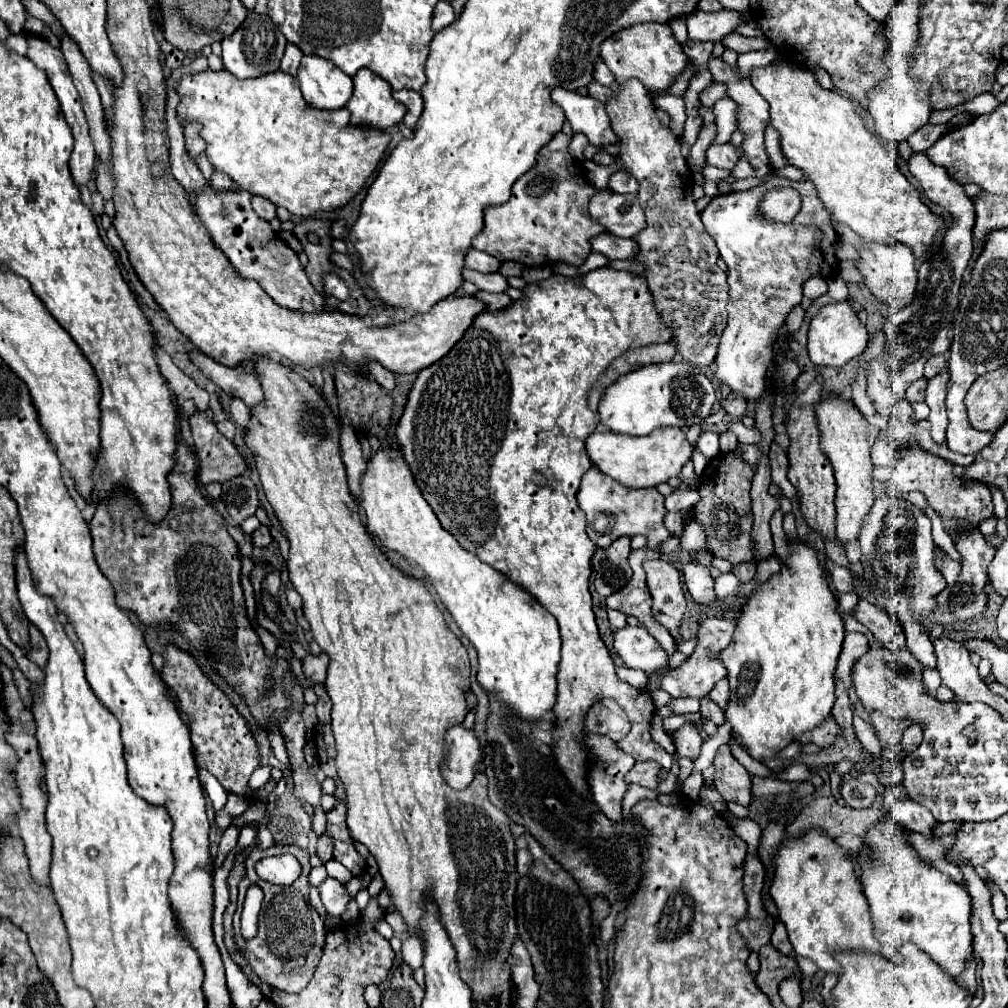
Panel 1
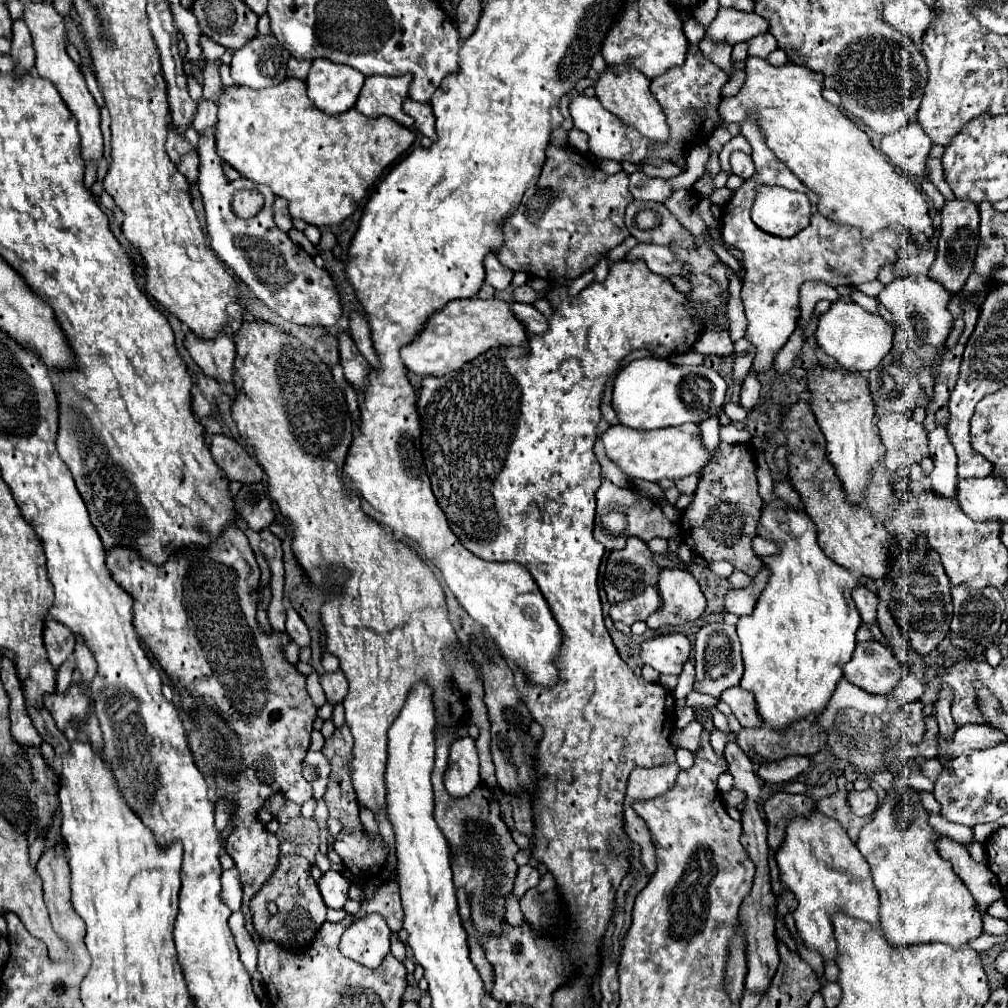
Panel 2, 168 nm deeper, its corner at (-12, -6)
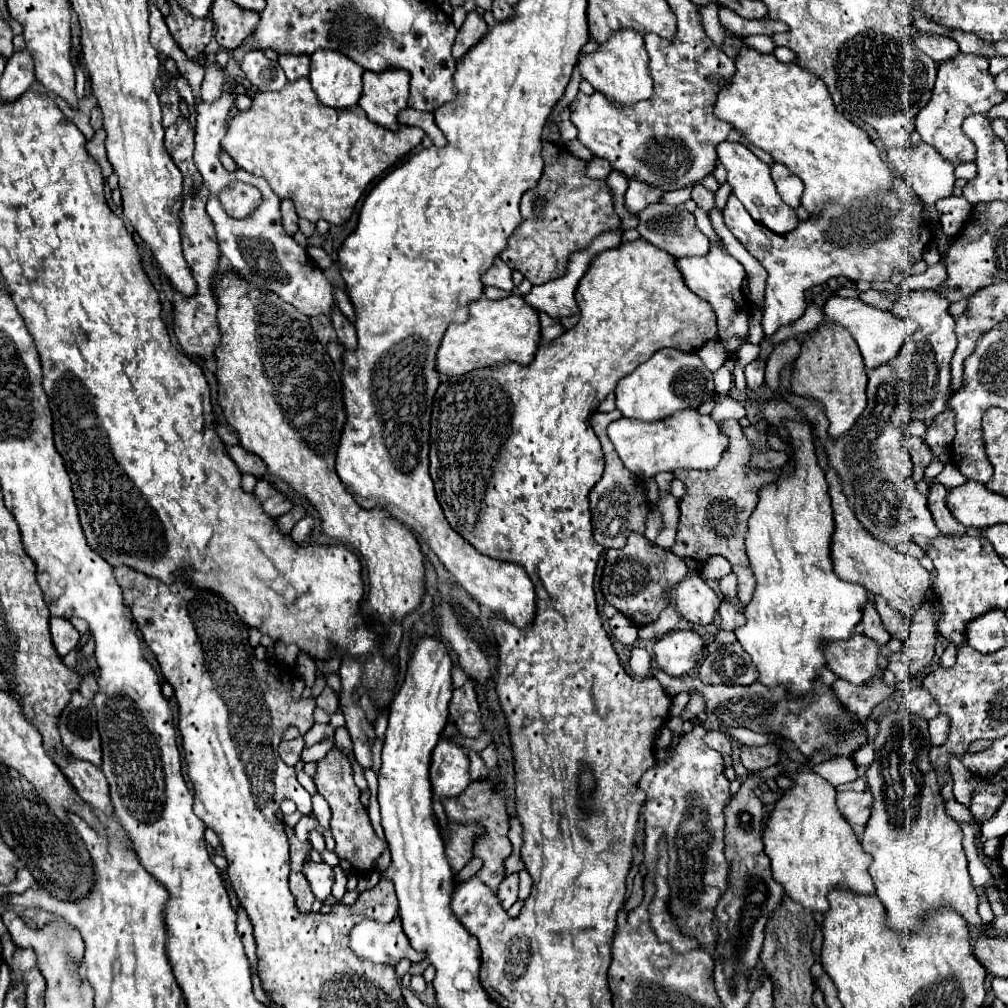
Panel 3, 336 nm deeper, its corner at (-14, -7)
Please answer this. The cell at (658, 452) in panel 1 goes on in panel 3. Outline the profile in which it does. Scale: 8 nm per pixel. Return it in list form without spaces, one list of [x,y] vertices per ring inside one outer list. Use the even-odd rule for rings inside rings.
[[[684,410],[684,414],[676,414],[676,418],[650,424],[620,418],[608,426],[608,436],[624,466],[642,478],[654,478],[658,472],[674,472],[676,468],[714,468],[728,448],[728,436],[720,430],[720,424],[712,420],[712,416],[702,416],[696,410]]]

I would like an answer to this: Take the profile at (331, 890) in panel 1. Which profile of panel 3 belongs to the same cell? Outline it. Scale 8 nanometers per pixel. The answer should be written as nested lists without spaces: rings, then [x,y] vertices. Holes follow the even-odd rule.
[[[306,860],[302,866],[302,874],[306,876],[306,880],[318,900],[324,900],[326,896],[330,896],[330,888],[334,884],[332,866],[328,866],[326,862]]]

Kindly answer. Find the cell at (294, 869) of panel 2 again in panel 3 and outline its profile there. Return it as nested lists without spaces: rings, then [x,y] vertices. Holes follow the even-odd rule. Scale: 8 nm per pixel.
[[[292,872],[290,874],[290,892],[296,900],[296,906],[300,912],[310,912],[310,906],[314,902],[314,894],[308,886],[308,880],[304,878],[302,872]]]

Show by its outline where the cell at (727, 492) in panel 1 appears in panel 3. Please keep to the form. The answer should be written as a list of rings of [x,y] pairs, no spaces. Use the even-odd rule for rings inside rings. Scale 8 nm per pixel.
[[[726,420],[724,432],[730,438],[730,446],[722,456],[720,464],[712,470],[676,470],[674,476],[686,484],[686,494],[680,500],[680,526],[676,544],[670,548],[680,558],[692,558],[704,562],[706,558],[718,554],[732,564],[732,572],[738,578],[738,598],[746,604],[756,588],[752,570],[748,566],[744,550],[744,532],[748,518],[756,506],[758,490],[776,478],[776,472],[748,468],[746,462],[752,454],[752,444],[740,428],[738,420]]]

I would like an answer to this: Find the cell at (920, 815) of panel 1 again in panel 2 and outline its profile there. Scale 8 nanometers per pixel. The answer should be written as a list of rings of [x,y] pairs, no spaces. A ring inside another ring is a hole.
[[[938,835],[936,839],[936,849],[940,853],[942,859],[950,861],[954,867],[954,873],[964,881],[964,885],[970,889],[970,893],[976,899],[976,909],[986,915],[986,909],[990,907],[990,903],[994,903],[1002,898],[1003,894],[992,887],[990,879],[994,877],[992,871],[988,869],[986,863],[976,863],[968,849],[956,841],[952,841],[950,837]]]

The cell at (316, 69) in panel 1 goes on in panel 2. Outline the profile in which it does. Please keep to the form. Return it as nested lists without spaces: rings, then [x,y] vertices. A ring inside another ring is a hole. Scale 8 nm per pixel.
[[[314,59],[306,85],[308,97],[318,109],[330,115],[340,115],[354,107],[364,85],[364,75],[348,65]]]

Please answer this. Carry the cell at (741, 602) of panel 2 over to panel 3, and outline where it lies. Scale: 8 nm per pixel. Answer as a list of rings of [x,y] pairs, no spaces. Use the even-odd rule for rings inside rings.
[[[722,600],[722,606],[720,606],[720,618],[722,618],[722,624],[720,624],[720,630],[736,630],[740,626],[744,626],[746,618],[742,612],[738,612],[730,602]]]

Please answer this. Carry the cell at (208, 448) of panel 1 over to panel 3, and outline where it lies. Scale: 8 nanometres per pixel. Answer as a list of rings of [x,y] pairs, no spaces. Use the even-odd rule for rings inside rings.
[[[228,446],[228,454],[230,458],[236,462],[236,466],[240,468],[242,474],[254,474],[256,478],[262,478],[266,472],[266,466],[260,458],[256,458],[256,454],[244,450],[242,446]]]

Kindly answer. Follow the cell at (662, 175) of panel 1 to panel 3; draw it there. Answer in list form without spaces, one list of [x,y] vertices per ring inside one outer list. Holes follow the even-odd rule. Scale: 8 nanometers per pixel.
[[[616,30],[616,34],[612,34],[612,38],[608,38],[608,42],[598,44],[596,52],[580,54],[578,68],[580,68],[580,74],[596,90],[608,94],[608,98],[612,98],[618,104],[634,104],[638,100],[646,100],[652,96],[652,78],[648,76],[648,54],[644,50],[644,40],[642,40],[642,34],[638,30]]]

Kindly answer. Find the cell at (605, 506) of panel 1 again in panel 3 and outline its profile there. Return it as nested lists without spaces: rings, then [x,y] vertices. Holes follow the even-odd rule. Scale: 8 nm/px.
[[[612,410],[612,412],[596,412],[592,418],[590,418],[590,424],[596,432],[596,436],[600,438],[602,442],[602,450],[604,450],[604,456],[606,456],[606,468],[604,468],[604,474],[600,478],[600,482],[592,488],[592,492],[588,494],[588,500],[590,500],[590,514],[592,514],[592,530],[594,530],[594,540],[598,544],[602,544],[606,550],[608,548],[620,548],[626,544],[626,538],[630,532],[644,532],[644,520],[646,520],[646,514],[648,514],[648,502],[646,502],[646,496],[644,496],[644,490],[642,486],[638,484],[638,478],[622,466],[622,462],[618,460],[618,454],[606,434],[606,426],[614,420],[622,418],[620,410]]]

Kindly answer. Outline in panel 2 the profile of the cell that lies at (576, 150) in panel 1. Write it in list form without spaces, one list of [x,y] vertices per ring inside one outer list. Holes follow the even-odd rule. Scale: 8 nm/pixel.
[[[572,129],[568,135],[570,135],[570,145],[574,149],[578,149],[580,153],[588,153],[588,137],[586,137],[586,133],[582,133],[578,129]]]

